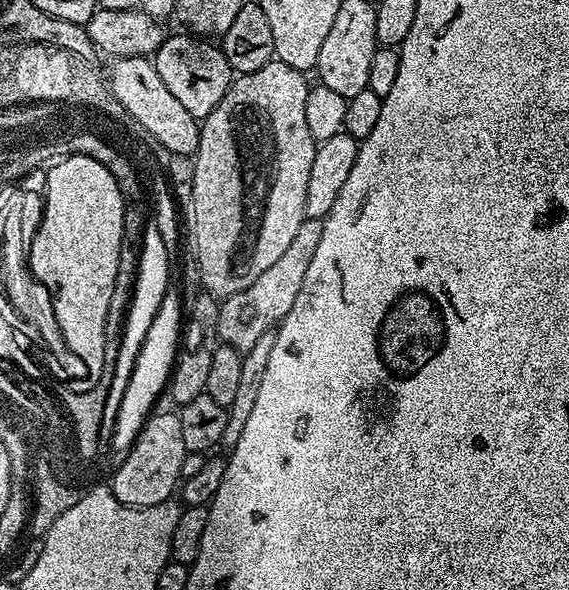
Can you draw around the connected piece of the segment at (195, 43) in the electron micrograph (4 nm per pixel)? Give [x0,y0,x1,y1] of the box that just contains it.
[151,33,235,120]

